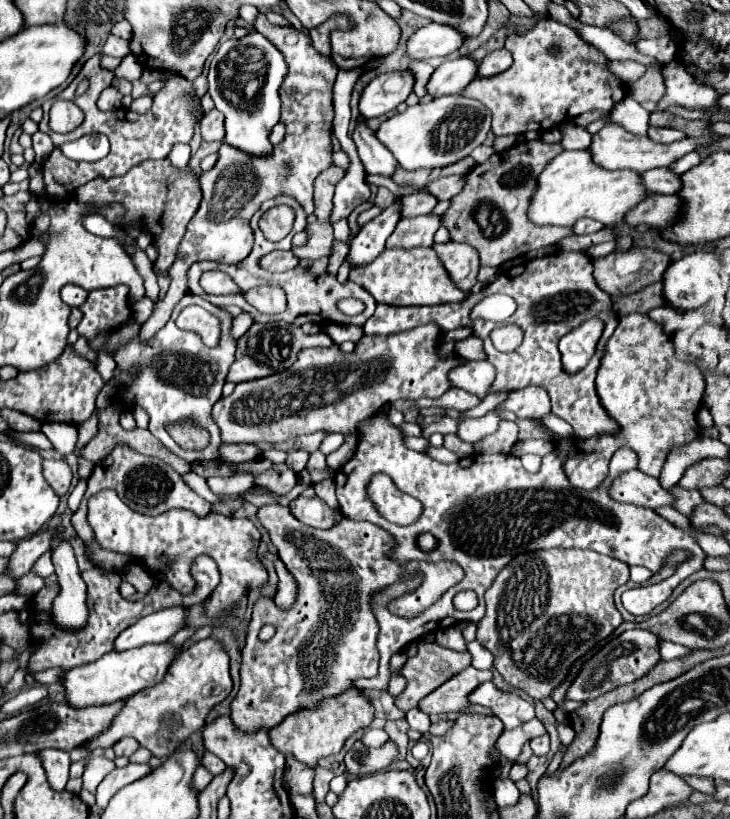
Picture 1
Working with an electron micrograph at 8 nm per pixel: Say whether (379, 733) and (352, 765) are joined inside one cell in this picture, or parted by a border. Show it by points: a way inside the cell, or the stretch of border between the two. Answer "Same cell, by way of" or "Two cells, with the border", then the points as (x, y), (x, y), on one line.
Two cells, with the border (362, 739), (362, 741), (366, 745), (369, 745), (373, 748), (378, 748), (379, 746), (382, 746), (389, 739)

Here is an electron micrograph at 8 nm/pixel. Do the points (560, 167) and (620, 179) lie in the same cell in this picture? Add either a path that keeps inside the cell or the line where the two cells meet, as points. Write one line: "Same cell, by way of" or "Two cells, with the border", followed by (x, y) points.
Same cell, by way of (591, 177)

